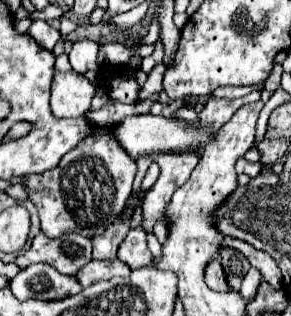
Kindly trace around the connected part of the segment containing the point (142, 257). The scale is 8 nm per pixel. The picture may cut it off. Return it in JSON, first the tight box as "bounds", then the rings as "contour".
{"bounds":[118,228,152,270],"contour":[[[142,228],[130,230],[126,240],[120,244],[118,248],[118,258],[128,264],[132,270],[136,268],[144,268],[144,266],[152,266],[152,254],[146,246],[146,234]]]}

